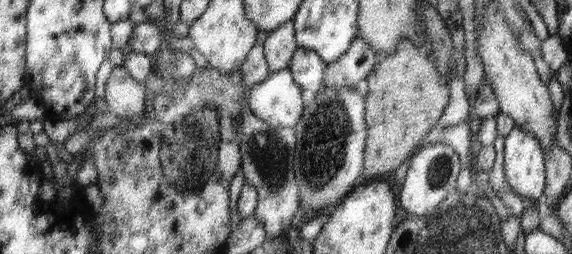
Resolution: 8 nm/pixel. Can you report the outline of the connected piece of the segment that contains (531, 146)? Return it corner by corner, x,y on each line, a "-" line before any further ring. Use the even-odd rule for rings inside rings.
514,126
505,137
504,169
507,181
525,201
538,201
546,191
546,153
535,133

